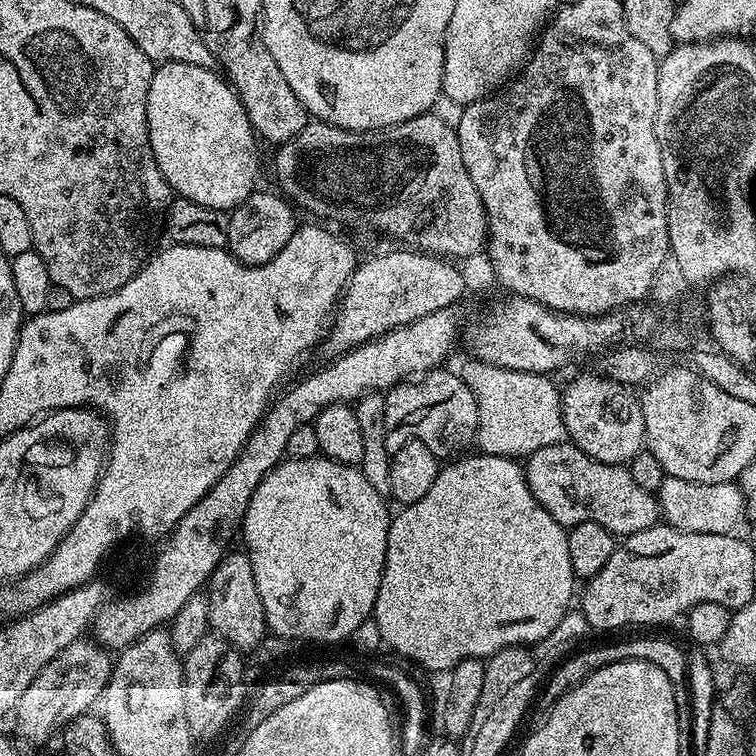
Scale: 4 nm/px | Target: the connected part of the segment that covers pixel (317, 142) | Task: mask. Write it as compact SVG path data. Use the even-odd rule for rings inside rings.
M435 111L424 112L420 116L410 118L406 122L398 122L389 128L378 128L375 132L351 132L333 124L326 124L322 120L313 119L294 138L275 149L276 157L272 160L272 168L276 171L276 180L280 183L279 191L297 209L305 208L313 212L316 217L324 222L337 220L340 224L365 224L376 232L385 232L396 240L401 240L401 245L411 246L413 249L441 258L457 258L456 256L476 256L485 251L488 243L488 215L482 206L482 198L478 190L474 190L474 182L470 182L470 174L466 171L466 162L462 162L462 146L458 146L458 134L451 123L447 124L442 117L436 116Z

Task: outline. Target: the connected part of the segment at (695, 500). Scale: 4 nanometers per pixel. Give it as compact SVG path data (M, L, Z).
M665 476L658 493L663 523L690 534L732 534L736 523L745 519L744 496L739 483L703 484L686 482L686 478Z

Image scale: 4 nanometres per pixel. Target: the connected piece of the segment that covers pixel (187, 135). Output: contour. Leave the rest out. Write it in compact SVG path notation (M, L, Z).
M170 62L161 64L152 73L150 90L148 91L148 129L150 130L150 146L154 150L154 158L158 162L158 170L162 170L164 181L172 187L176 196L184 196L188 200L198 202L207 208L219 208L221 210L231 210L237 208L247 196L252 195L256 184L256 171L260 168L260 160L256 157L256 144L258 137L252 130L252 124L248 121L246 110L242 106L236 89L228 83L223 75L217 74L210 68L194 66L186 62Z

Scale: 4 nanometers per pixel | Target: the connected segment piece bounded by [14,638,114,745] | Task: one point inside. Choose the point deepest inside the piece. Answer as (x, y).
(72, 683)

